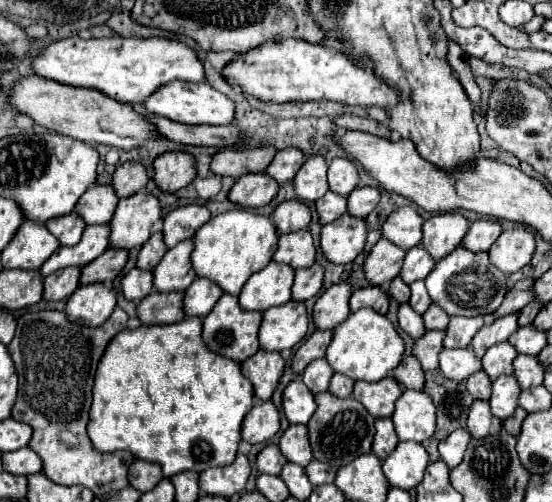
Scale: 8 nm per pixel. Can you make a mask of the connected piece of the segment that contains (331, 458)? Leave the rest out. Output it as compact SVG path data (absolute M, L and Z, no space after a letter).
M320 392L314 398L318 408L308 422L308 440L314 460L326 462L332 468L340 468L350 464L354 458L368 454L374 438L374 418L366 412L366 408L354 398L340 400L330 392Z

